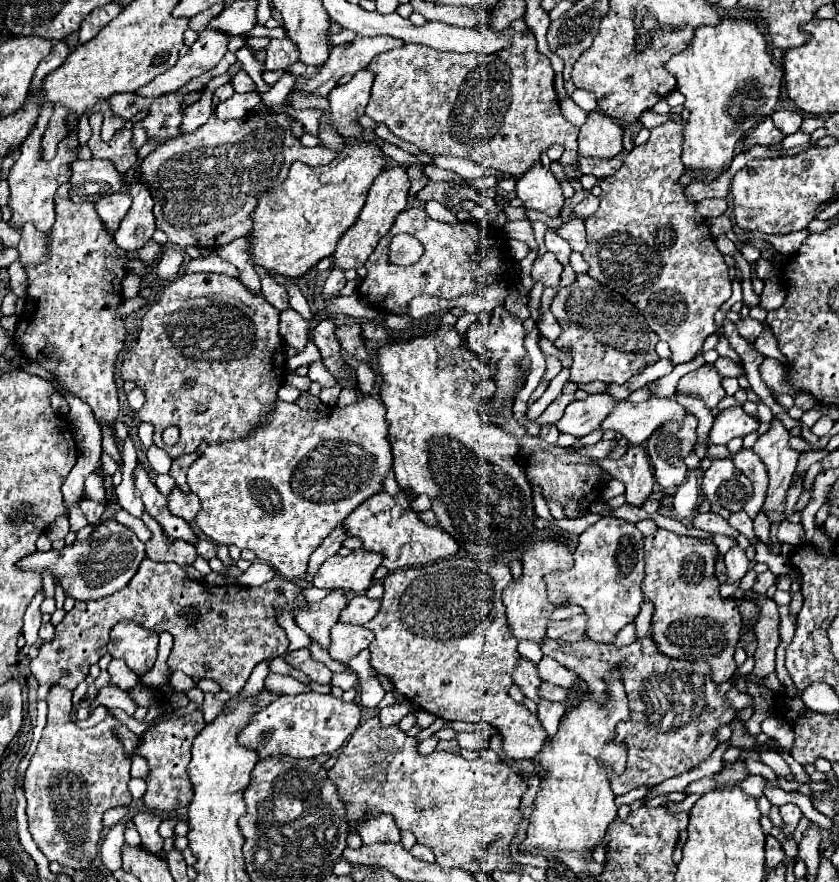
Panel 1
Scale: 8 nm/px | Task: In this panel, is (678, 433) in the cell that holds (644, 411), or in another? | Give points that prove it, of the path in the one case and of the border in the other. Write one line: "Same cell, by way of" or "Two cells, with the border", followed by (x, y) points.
Two cells, with the border (645, 444), (646, 441), (649, 440), (649, 438), (660, 427), (664, 427), (666, 423), (681, 423), (688, 416), (688, 413)

